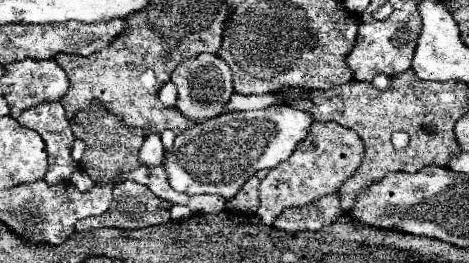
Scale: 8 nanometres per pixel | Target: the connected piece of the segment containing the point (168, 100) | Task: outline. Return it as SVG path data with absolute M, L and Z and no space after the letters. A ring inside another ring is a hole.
M167 82L167 84L159 90L159 100L161 100L165 106L175 106L177 88L173 86L173 82Z

